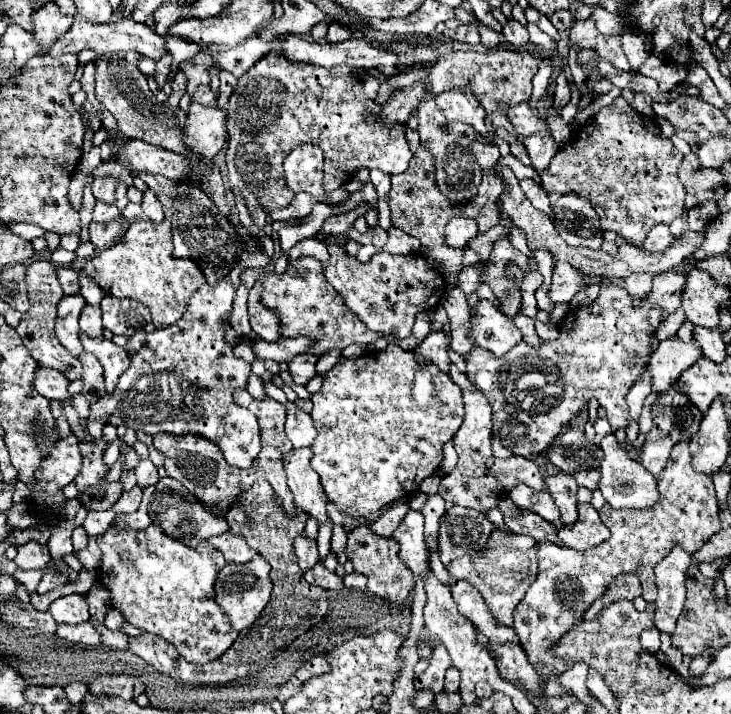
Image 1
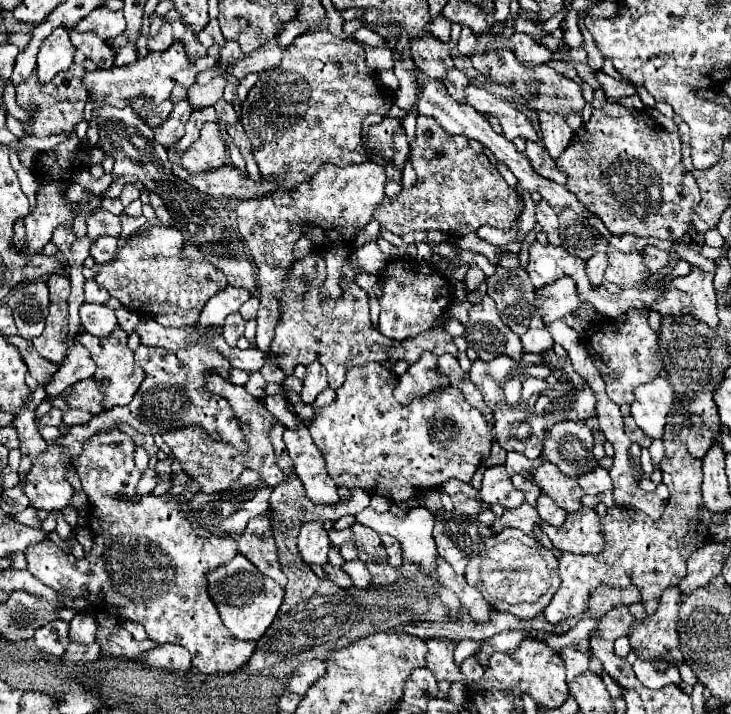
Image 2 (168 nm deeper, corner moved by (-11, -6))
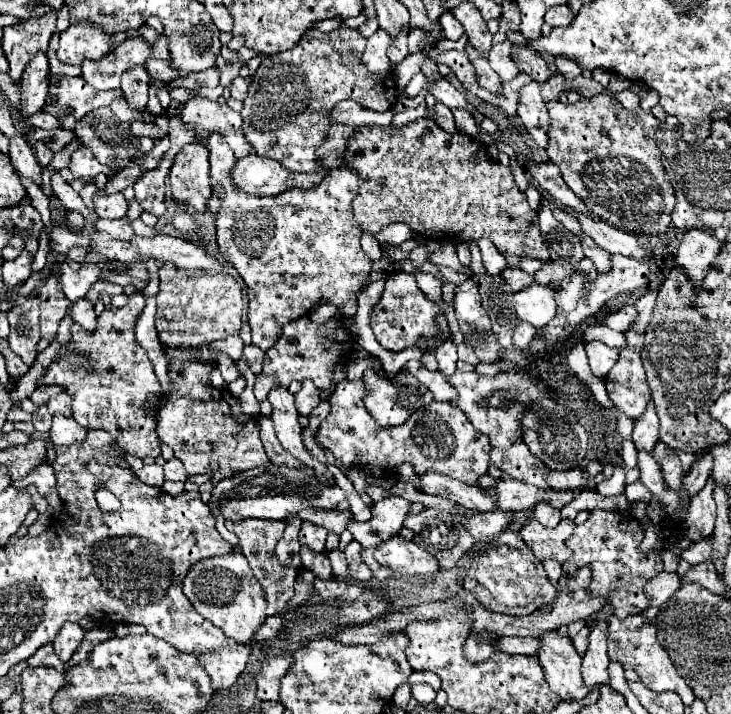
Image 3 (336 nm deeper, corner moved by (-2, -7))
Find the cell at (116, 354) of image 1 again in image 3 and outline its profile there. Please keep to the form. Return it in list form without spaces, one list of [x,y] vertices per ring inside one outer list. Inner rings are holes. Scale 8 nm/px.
[[[134,291],[124,307],[108,307],[98,317],[94,333],[74,325],[70,345],[74,353],[66,353],[66,345],[56,353],[54,363],[38,379],[38,385],[60,385],[72,395],[74,419],[86,429],[104,429],[114,441],[134,457],[160,457],[160,437],[156,435],[158,401],[162,387],[154,375],[146,351],[134,337],[134,325],[144,309],[144,297]]]

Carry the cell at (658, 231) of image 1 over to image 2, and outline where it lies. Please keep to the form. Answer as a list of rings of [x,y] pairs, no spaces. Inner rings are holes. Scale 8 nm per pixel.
[[[647,246],[643,262],[645,262],[647,270],[651,274],[655,274],[657,270],[661,270],[669,264],[669,256],[671,256],[671,250],[663,250],[663,248],[657,248],[657,246]]]

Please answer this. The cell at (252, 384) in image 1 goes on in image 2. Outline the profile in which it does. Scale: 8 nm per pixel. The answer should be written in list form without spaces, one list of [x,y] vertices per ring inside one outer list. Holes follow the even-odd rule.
[[[253,372],[253,374],[249,376],[249,382],[245,384],[245,390],[247,390],[249,394],[253,394],[255,398],[263,400],[263,398],[265,398],[265,386],[267,386],[267,382],[263,380],[261,372]]]

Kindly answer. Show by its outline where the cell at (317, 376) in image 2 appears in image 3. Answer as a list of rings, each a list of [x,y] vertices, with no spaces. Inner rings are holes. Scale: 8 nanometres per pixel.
[[[310,379],[302,381],[302,387],[296,393],[296,409],[298,409],[298,413],[308,417],[318,403],[320,403],[320,391],[318,391],[318,387]]]

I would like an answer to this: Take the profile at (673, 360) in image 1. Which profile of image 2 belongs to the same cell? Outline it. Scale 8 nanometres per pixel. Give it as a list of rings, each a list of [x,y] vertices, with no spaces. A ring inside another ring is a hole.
[[[667,374],[635,388],[635,402],[631,414],[637,426],[651,438],[661,438],[665,418],[675,404],[675,388],[667,380]]]

